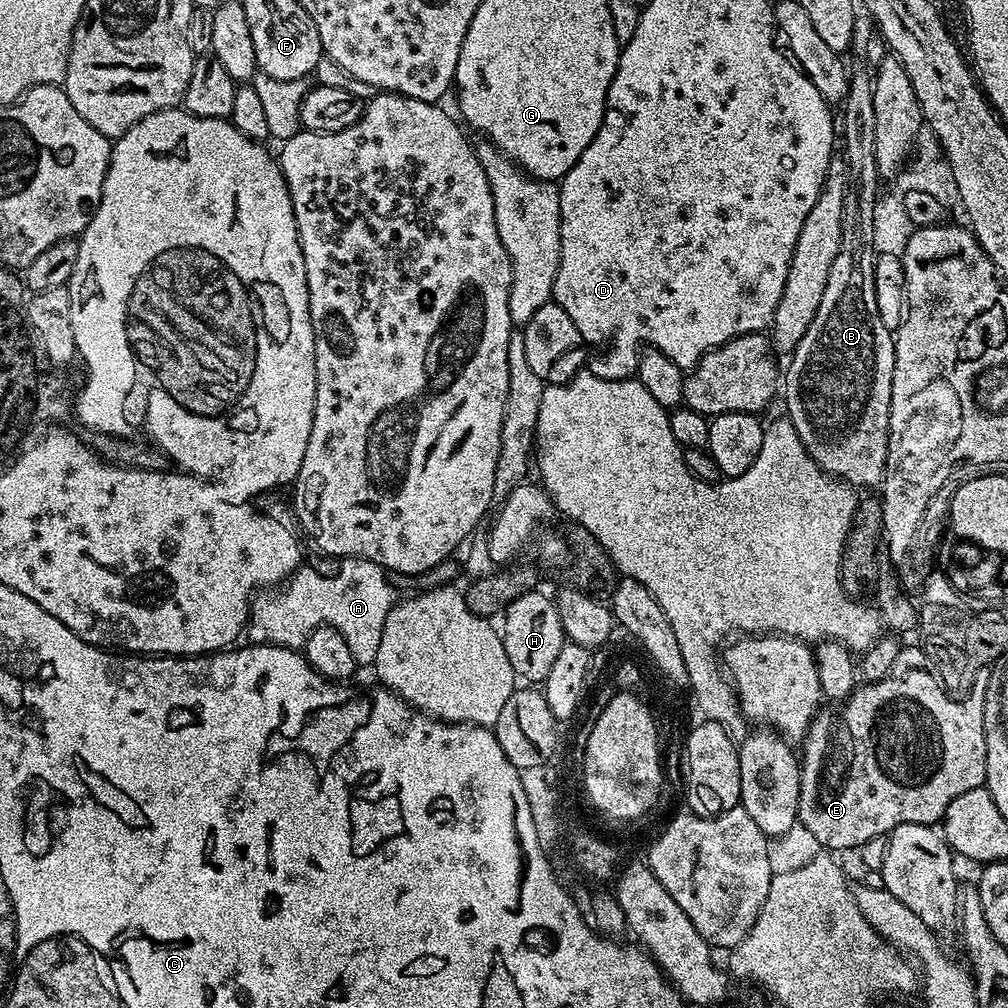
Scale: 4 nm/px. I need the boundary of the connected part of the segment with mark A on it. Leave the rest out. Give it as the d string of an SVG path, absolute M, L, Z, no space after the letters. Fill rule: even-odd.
M344 558L339 564L340 569L333 576L323 576L301 566L275 590L261 591L250 605L247 639L254 644L277 644L284 649L300 650L314 629L328 624L346 638L346 646L350 646L357 665L375 665L378 645L382 642L382 626L386 626L386 614L397 604L398 595L381 564L363 558Z

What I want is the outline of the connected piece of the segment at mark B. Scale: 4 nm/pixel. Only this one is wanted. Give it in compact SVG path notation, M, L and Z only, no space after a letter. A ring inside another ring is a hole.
M842 250L830 266L830 278L814 322L802 334L798 346L790 353L788 377L782 380L782 400L788 403L787 419L791 420L798 438L808 447L810 458L829 476L839 478L861 489L872 490L884 479L890 430L890 398L896 361L893 333L878 314L876 270L863 256Z

